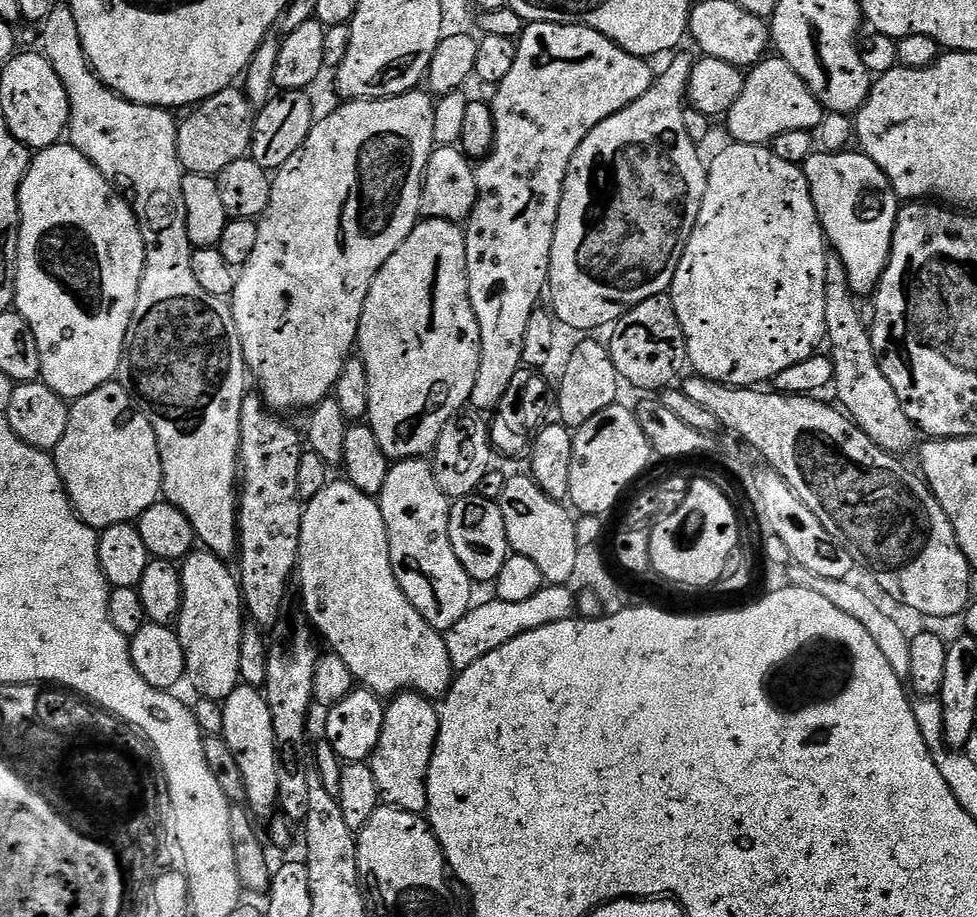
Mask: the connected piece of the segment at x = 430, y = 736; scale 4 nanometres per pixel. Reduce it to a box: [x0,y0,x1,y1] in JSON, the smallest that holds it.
[372,692,440,813]

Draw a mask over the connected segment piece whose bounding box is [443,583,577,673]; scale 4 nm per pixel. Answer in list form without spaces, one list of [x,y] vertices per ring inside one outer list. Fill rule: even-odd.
[[[545,583],[544,588],[526,598],[526,602],[502,602],[489,598],[485,604],[477,603],[443,633],[446,654],[450,654],[453,669],[457,673],[464,672],[478,662],[478,658],[486,658],[490,650],[498,650],[498,646],[506,646],[506,642],[530,630],[542,630],[542,626],[573,619],[577,615],[576,597],[577,593],[568,584]]]

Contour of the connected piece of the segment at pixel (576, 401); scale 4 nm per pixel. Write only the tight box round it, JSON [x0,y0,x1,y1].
[554,338,622,430]

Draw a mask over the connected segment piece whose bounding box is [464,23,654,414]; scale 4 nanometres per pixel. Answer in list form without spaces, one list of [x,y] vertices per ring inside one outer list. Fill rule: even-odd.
[[[529,23],[520,33],[516,46],[516,57],[514,66],[502,82],[495,85],[494,92],[496,97],[490,100],[492,113],[494,114],[494,146],[490,154],[475,165],[476,185],[478,186],[478,198],[471,214],[468,215],[466,227],[464,228],[464,241],[466,242],[466,270],[468,271],[468,289],[470,290],[470,306],[474,306],[474,318],[478,318],[478,330],[480,331],[480,361],[478,362],[478,378],[474,378],[474,390],[470,401],[471,407],[477,413],[491,413],[502,402],[502,397],[506,395],[506,389],[510,387],[510,382],[514,374],[524,364],[522,358],[522,345],[526,339],[526,325],[530,322],[530,314],[541,303],[540,295],[545,295],[548,287],[548,271],[550,270],[550,254],[554,246],[554,230],[558,222],[558,210],[562,202],[562,190],[566,182],[566,174],[578,146],[606,118],[618,114],[626,106],[630,106],[646,90],[650,90],[654,79],[654,71],[647,59],[643,56],[635,56],[626,50],[622,50],[613,40],[598,34],[598,30],[590,30],[581,24],[533,24]]]

